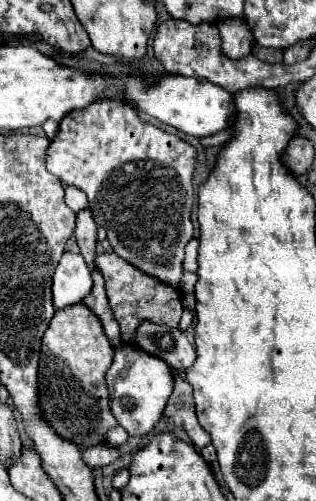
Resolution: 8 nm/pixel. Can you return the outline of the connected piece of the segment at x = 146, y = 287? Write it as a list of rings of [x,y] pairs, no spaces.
[[[116,253],[98,255],[96,267],[102,271],[102,275],[106,279],[108,301],[110,301],[112,313],[120,325],[122,341],[130,343],[130,339],[134,337],[132,333],[144,319],[150,319],[154,323],[168,325],[168,327],[178,327],[180,315],[182,315],[182,295],[176,287],[170,287],[164,281],[156,281],[156,277],[148,277],[146,273],[140,273],[140,269],[136,269],[134,265],[130,265]]]

